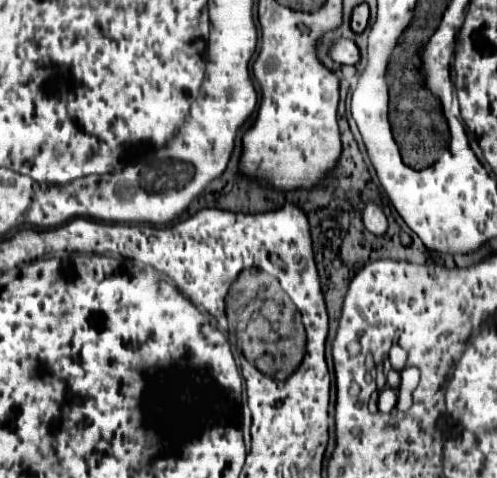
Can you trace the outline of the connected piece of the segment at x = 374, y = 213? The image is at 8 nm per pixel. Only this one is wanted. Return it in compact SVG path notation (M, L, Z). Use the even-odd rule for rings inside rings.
M369 203L365 207L365 211L363 211L363 223L377 237L387 233L387 217L385 217L385 213L375 203Z

